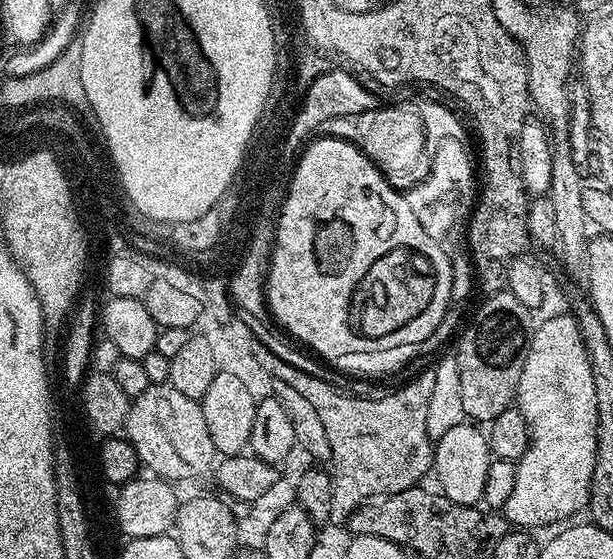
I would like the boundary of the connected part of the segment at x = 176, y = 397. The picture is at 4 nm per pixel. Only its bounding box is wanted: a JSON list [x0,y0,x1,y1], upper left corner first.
[125,384,217,480]

